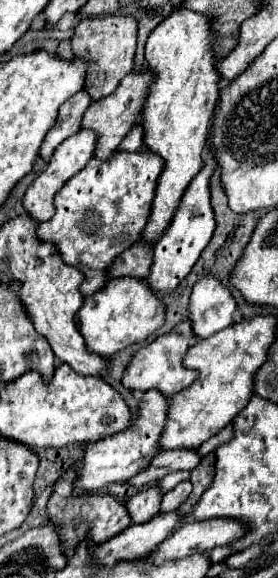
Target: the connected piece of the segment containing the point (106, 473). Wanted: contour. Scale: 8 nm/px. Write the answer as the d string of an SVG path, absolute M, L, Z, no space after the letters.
M148 390L144 398L140 400L140 416L132 422L130 428L124 432L118 432L114 436L106 436L94 444L86 444L86 462L82 468L82 474L76 480L74 494L82 494L88 490L98 490L102 486L108 486L112 482L126 482L138 472L146 470L154 458L156 452L160 452L160 438L164 424L168 420L170 410L170 398L166 398L158 390Z

